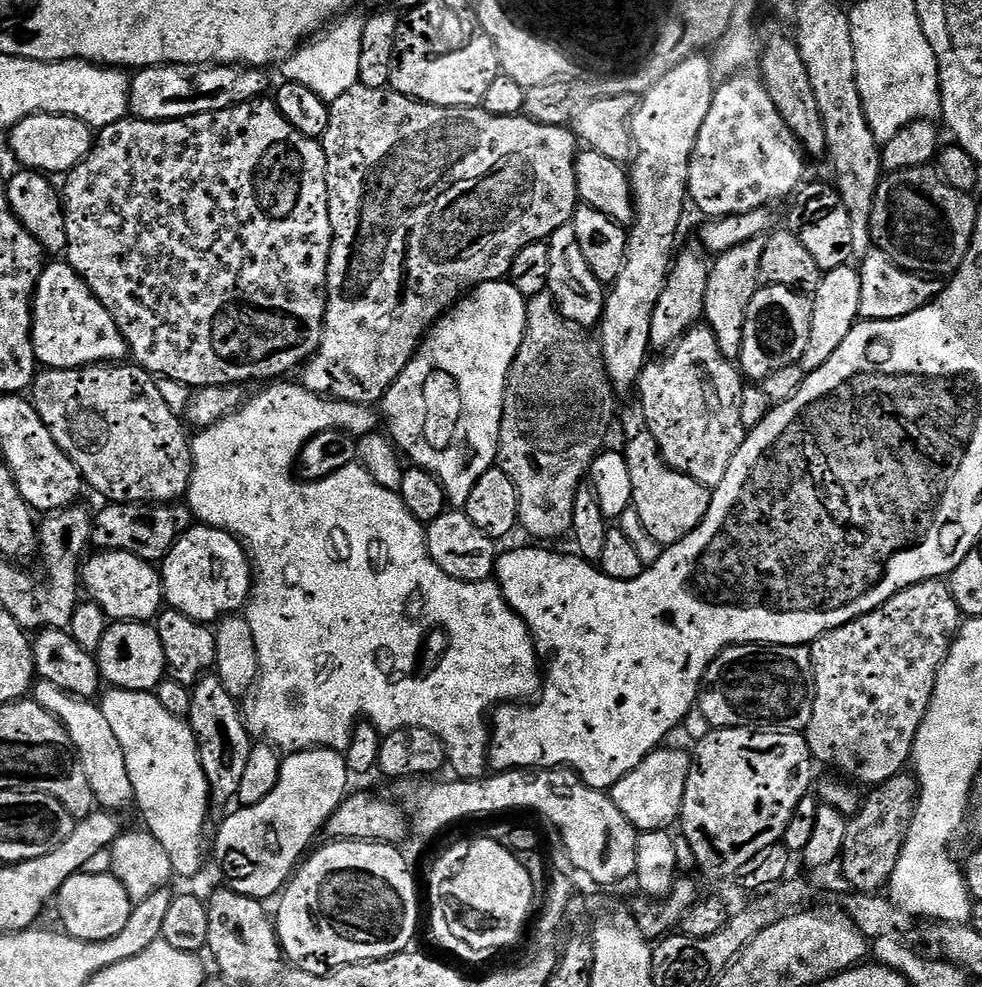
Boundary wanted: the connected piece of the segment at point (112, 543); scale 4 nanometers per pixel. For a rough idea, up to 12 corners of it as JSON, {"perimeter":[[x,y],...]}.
{"perimeter":[[184,502],[105,503],[93,549],[163,561],[194,526]]}

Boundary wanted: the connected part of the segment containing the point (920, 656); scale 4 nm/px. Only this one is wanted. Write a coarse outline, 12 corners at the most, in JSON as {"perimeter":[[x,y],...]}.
{"perimeter":[[947,579],[813,640],[806,729],[857,785],[905,771],[962,613]]}

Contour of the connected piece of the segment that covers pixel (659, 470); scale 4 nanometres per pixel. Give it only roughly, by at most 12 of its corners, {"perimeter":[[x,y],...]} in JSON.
{"perimeter":[[654,434],[622,448],[631,507],[665,546],[706,518],[713,489],[674,470]]}

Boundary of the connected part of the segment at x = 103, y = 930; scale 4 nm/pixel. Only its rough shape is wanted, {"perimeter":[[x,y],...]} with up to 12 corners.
{"perimeter":[[111,874],[72,876],[56,897],[63,931],[114,938],[133,902]]}

